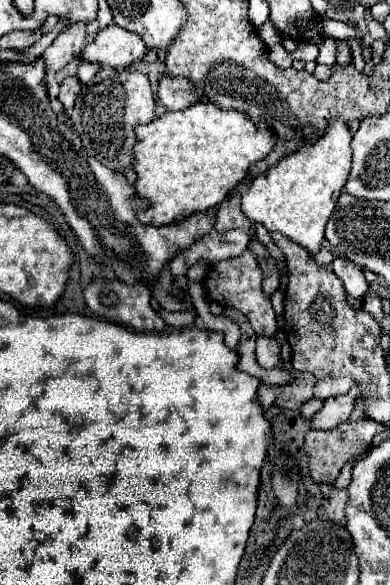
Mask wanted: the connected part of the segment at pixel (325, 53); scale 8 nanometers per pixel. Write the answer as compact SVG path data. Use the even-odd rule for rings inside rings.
M327 38L325 44L319 46L319 62L333 66L335 64L335 52L337 52L337 40L335 38Z

